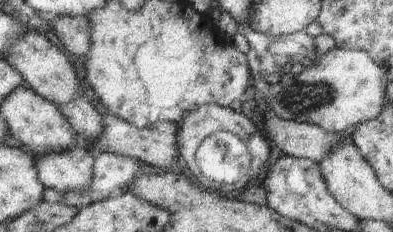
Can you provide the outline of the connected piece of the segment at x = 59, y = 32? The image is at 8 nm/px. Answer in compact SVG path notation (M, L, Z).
M57 16L49 27L60 39L67 52L83 60L87 58L91 48L90 30L92 27L87 17Z

